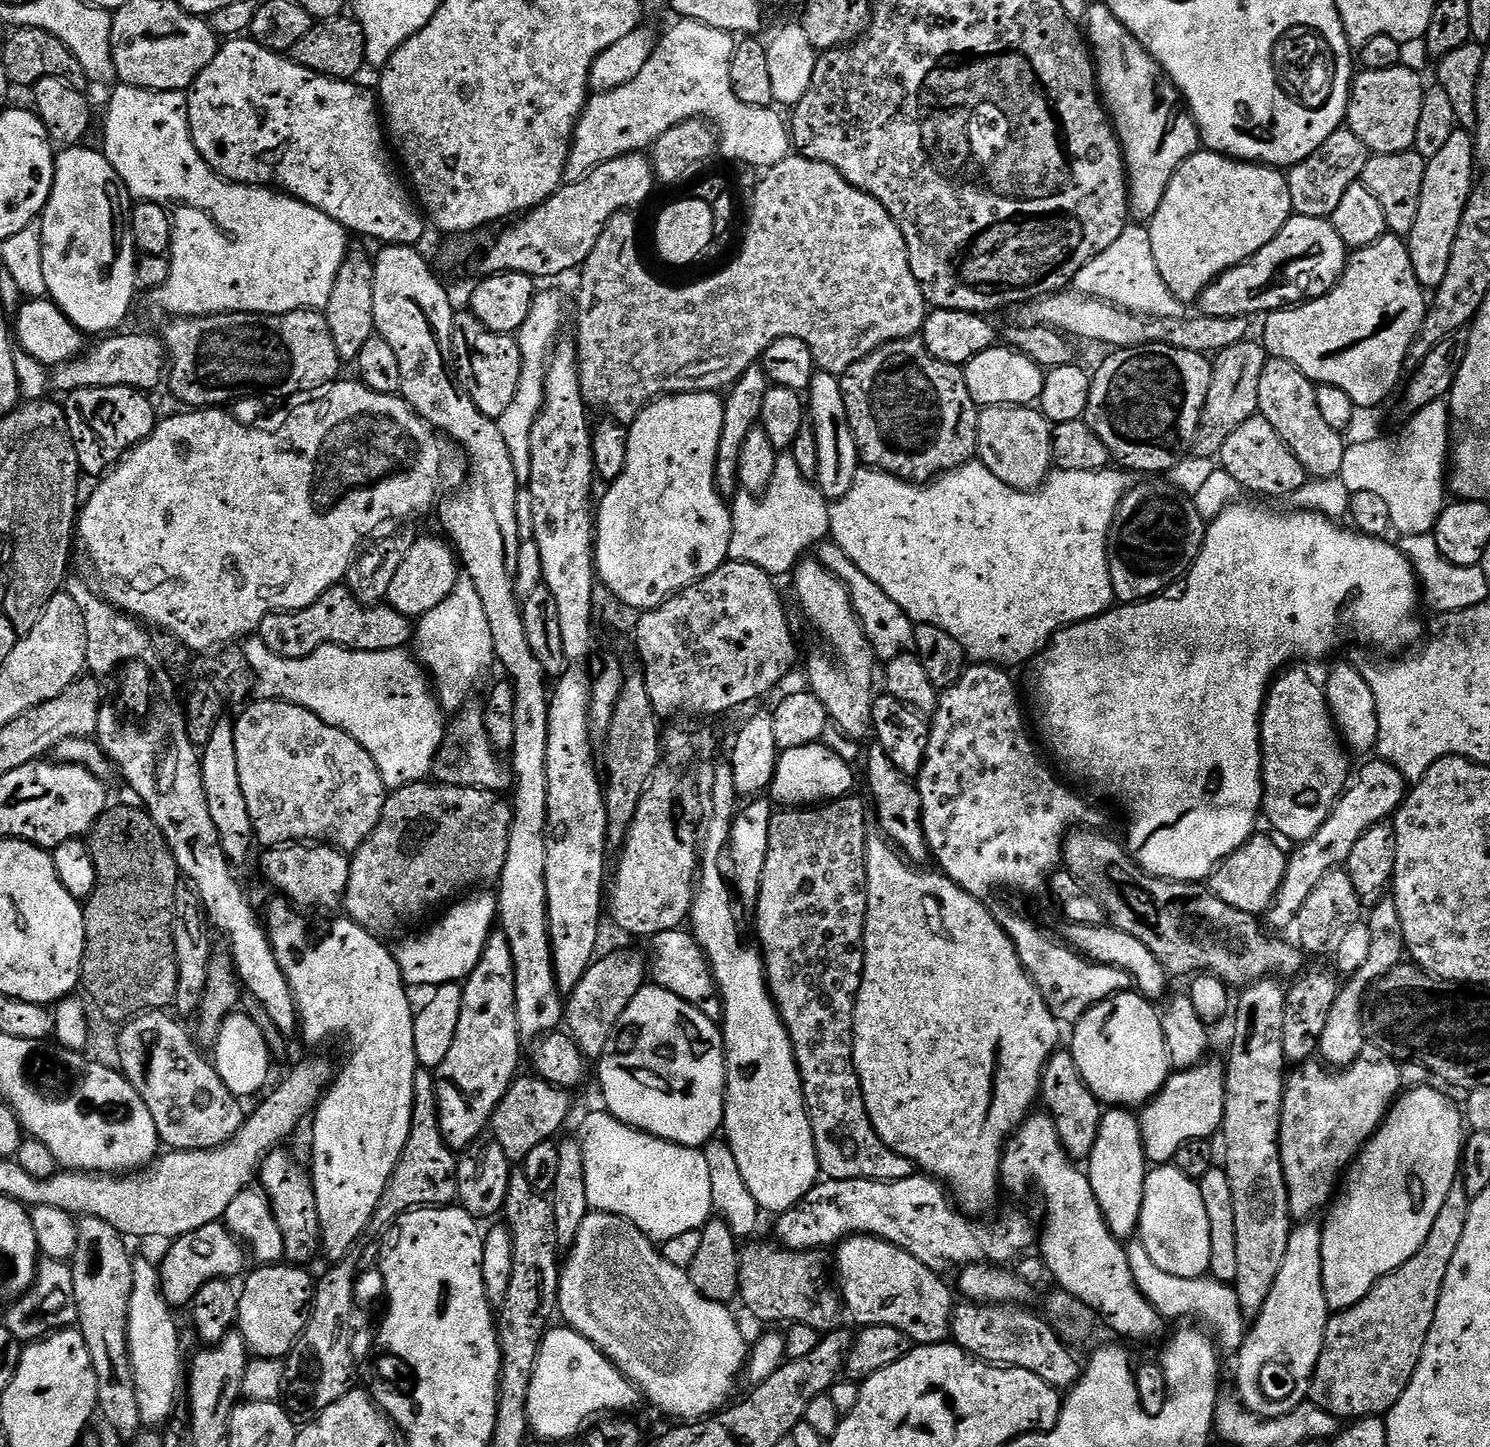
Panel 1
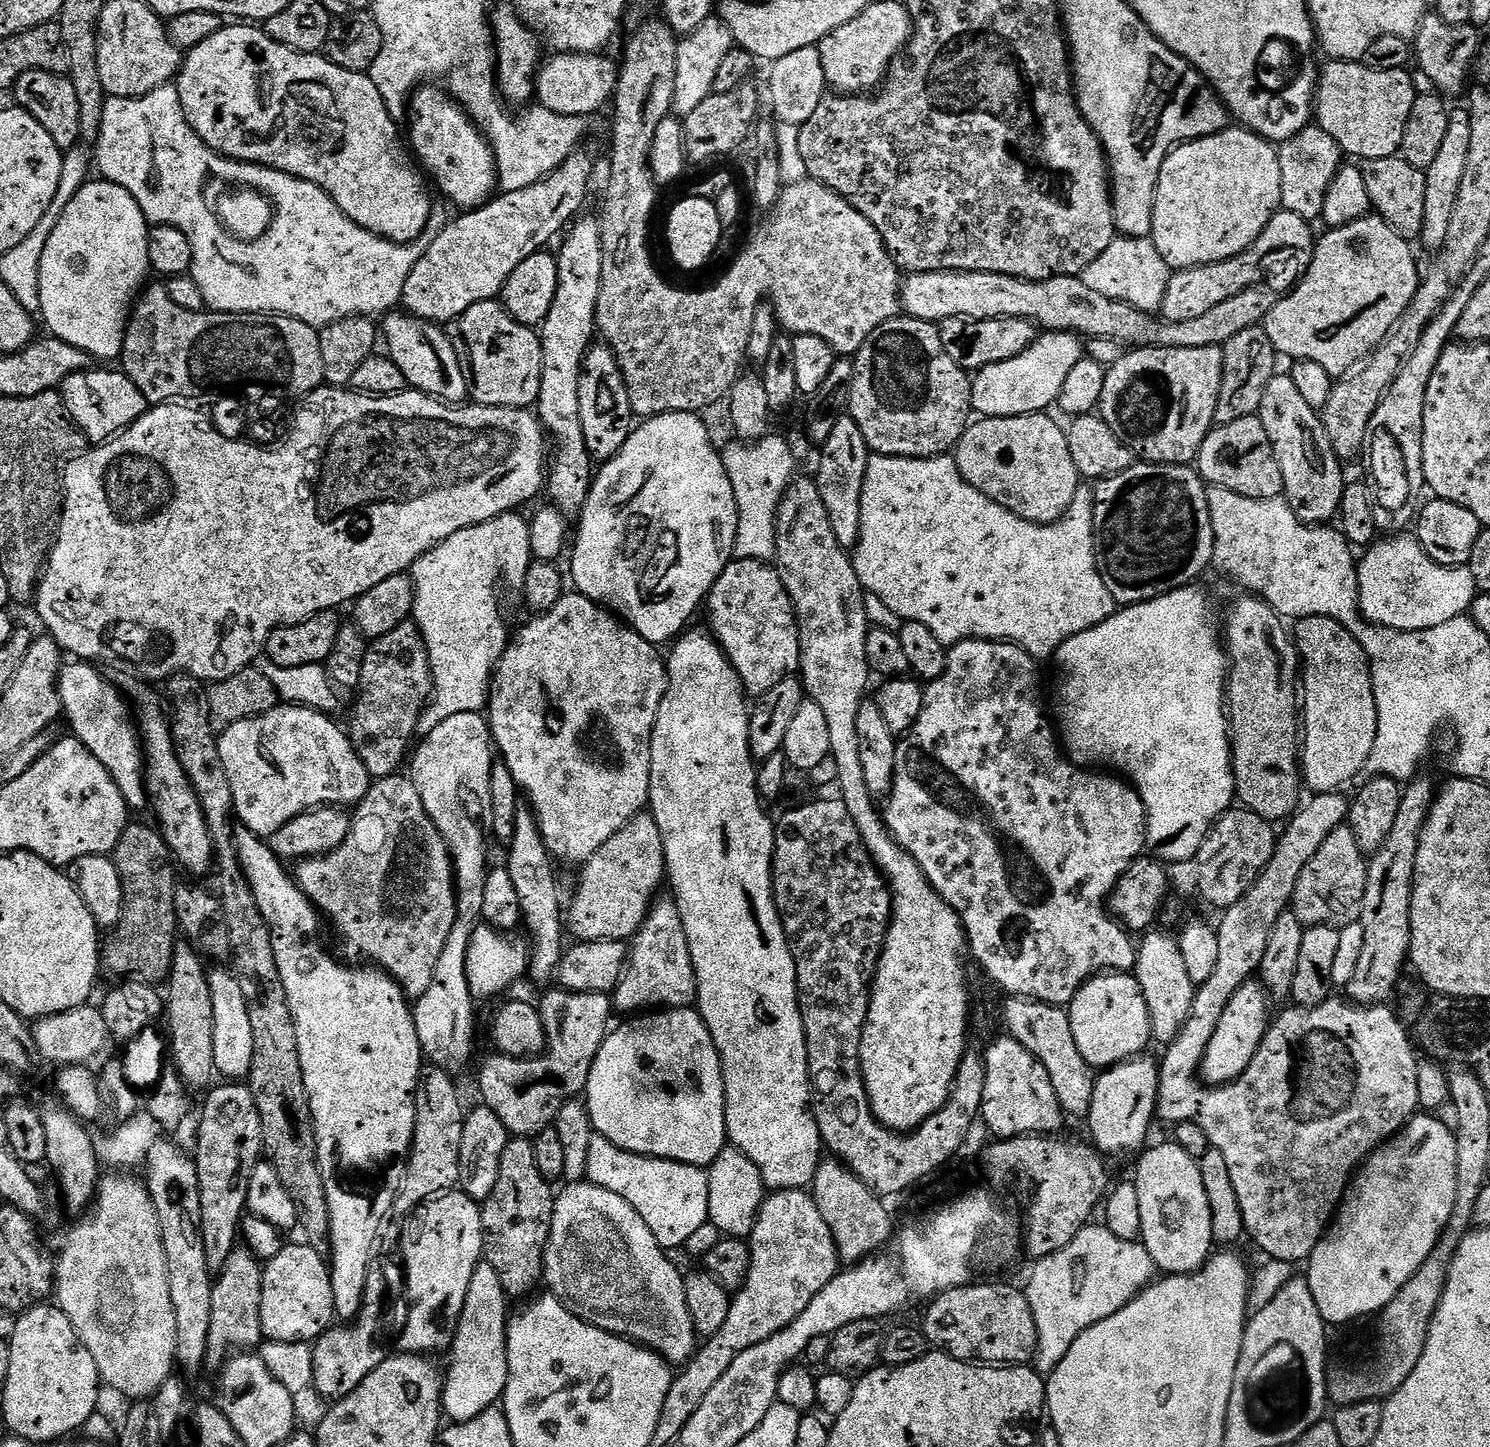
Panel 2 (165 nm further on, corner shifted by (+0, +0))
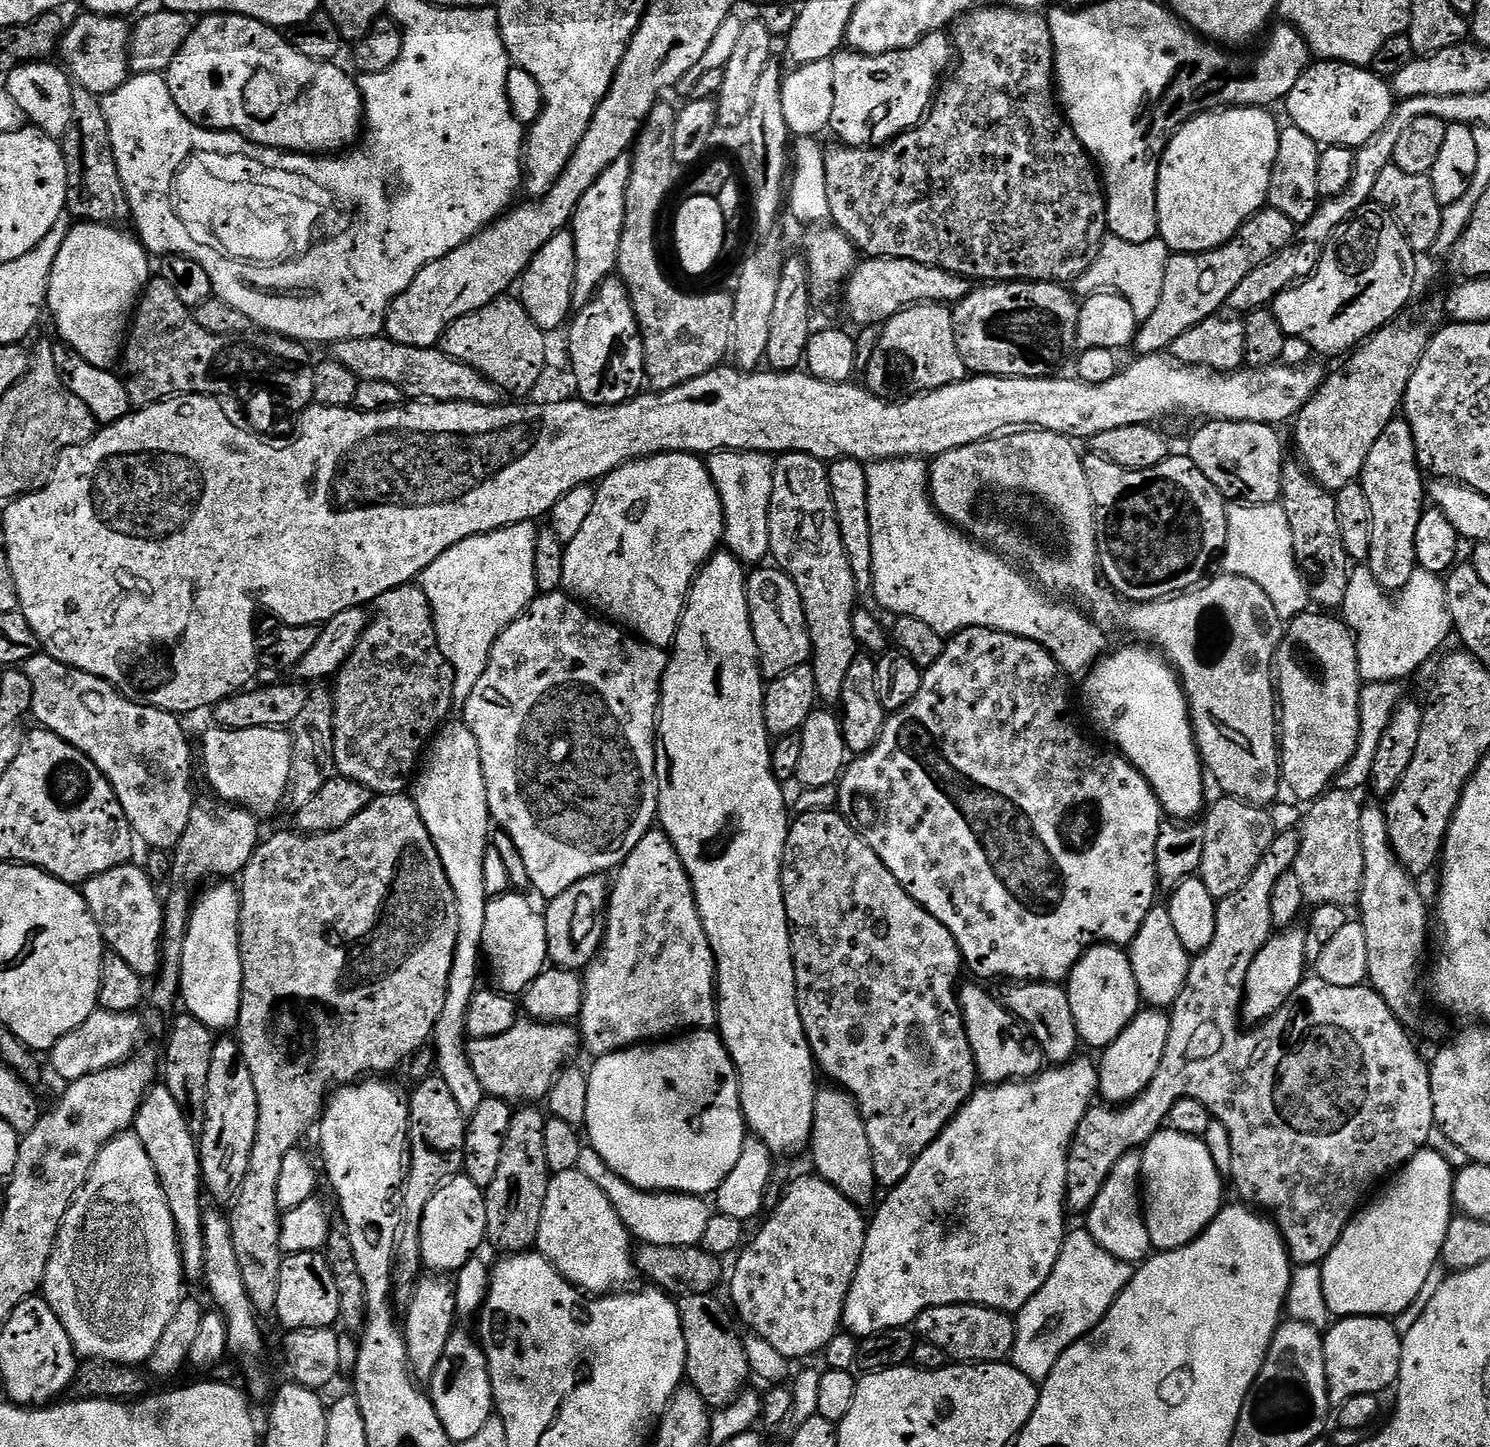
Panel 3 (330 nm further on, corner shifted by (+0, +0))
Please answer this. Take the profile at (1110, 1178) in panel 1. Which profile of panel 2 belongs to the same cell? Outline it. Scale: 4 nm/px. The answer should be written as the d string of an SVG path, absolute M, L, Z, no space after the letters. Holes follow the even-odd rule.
M1141 1054L1122 1064L1115 1064L1112 1068L1105 1068L1097 1075L1094 1102L1090 1102L1086 1123L1092 1131L1091 1143L1105 1157L1124 1156L1127 1152L1139 1153L1149 1143L1148 1127L1154 1124L1159 1085L1160 1069L1157 1061L1152 1061L1148 1054Z

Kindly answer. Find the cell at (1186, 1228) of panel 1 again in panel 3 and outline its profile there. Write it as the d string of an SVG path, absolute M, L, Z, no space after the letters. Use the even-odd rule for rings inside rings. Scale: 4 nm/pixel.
M1161 1130L1144 1145L1142 1155L1142 1203L1150 1242L1156 1252L1178 1250L1198 1239L1225 1207L1225 1177L1214 1166L1214 1158L1210 1158L1210 1150L1199 1136Z

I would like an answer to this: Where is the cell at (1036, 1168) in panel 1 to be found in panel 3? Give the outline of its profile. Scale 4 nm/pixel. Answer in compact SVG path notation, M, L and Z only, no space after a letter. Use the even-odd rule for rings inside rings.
M965 983L959 989L960 1009L964 1015L966 1034L970 1038L970 1050L974 1050L976 1075L985 1085L1010 1084L1018 1080L1030 1080L1039 1076L1045 1067L1044 1051L1033 1038L1031 1030L1021 1024L1010 1009L1004 1007L979 983Z

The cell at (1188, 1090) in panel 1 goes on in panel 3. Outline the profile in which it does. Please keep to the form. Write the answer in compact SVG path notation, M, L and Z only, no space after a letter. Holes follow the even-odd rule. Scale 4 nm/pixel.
M1293 926L1268 937L1268 940L1254 954L1254 962L1250 962L1250 971L1246 974L1242 1020L1245 1025L1259 1026L1269 1020L1288 1000L1297 995L1300 983L1304 980L1304 967L1309 967L1306 958L1306 931L1303 927Z

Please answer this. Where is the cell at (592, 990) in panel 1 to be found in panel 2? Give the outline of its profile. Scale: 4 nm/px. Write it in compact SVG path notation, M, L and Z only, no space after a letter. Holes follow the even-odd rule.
M555 991L546 993L544 1001L539 1001L538 1004L548 1035L546 1051L539 1056L530 1057L529 1060L492 1054L480 1068L480 1096L484 1099L481 1100L483 1107L494 1110L494 1114L504 1120L509 1134L516 1138L534 1138L542 1130L553 1127L558 1110L562 1110L564 1103L577 1099L587 1089L594 1058L598 1058L598 1050L610 1031L608 1019L614 1016L613 1001L605 993Z

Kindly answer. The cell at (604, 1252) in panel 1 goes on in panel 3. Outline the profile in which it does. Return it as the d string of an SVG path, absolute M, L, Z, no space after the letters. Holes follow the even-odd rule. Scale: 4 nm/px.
M579 1170L557 1172L549 1179L546 1206L542 1210L542 1222L538 1226L534 1248L577 1290L583 1290L596 1298L625 1291L631 1285L628 1283L638 1276L632 1233L628 1231L622 1218L618 1218L618 1210L614 1210L610 1198L606 1198L606 1194L602 1194L602 1190L598 1190L598 1186L594 1186L594 1182L590 1182L590 1178L586 1178L586 1174Z

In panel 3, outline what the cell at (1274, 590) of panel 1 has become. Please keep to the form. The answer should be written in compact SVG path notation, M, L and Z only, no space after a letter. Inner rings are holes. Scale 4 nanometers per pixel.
M1140 647L1144 648L1120 648L1116 653L1113 651L1092 665L1083 677L1084 708L1088 711L1093 726L1104 732L1105 738L1109 740L1107 743L1127 758L1143 774L1146 782L1150 782L1161 809L1167 815L1169 812L1173 821L1188 822L1199 817L1206 808L1206 769L1200 759L1200 750L1196 746L1196 733L1192 731L1192 713L1188 710L1188 698L1180 677L1167 659L1155 647Z

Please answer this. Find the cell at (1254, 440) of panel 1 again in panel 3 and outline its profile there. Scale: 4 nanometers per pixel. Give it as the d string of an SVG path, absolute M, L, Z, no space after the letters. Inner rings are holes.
M1208 420L1192 436L1186 454L1214 482L1225 501L1240 506L1274 504L1280 500L1282 470L1286 463L1284 444L1275 427L1258 422Z

